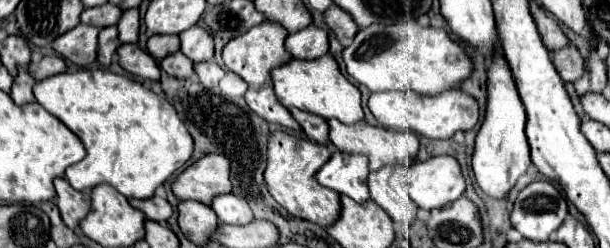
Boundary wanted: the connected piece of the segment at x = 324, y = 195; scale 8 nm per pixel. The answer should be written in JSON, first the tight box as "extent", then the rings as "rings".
{"extent":[265,132,341,228],"rings":[[[275,132],[271,134],[269,138],[269,150],[267,150],[267,170],[265,170],[265,182],[267,182],[267,188],[271,192],[271,196],[295,218],[303,218],[303,220],[309,220],[313,224],[319,224],[323,228],[331,226],[337,218],[339,218],[339,212],[341,212],[341,200],[339,200],[339,194],[329,190],[329,188],[323,188],[317,180],[315,180],[315,174],[317,170],[331,158],[331,150],[327,146],[321,146],[321,144],[315,144],[311,140],[303,140],[303,138],[295,138],[291,134],[285,134],[285,132]]]}

